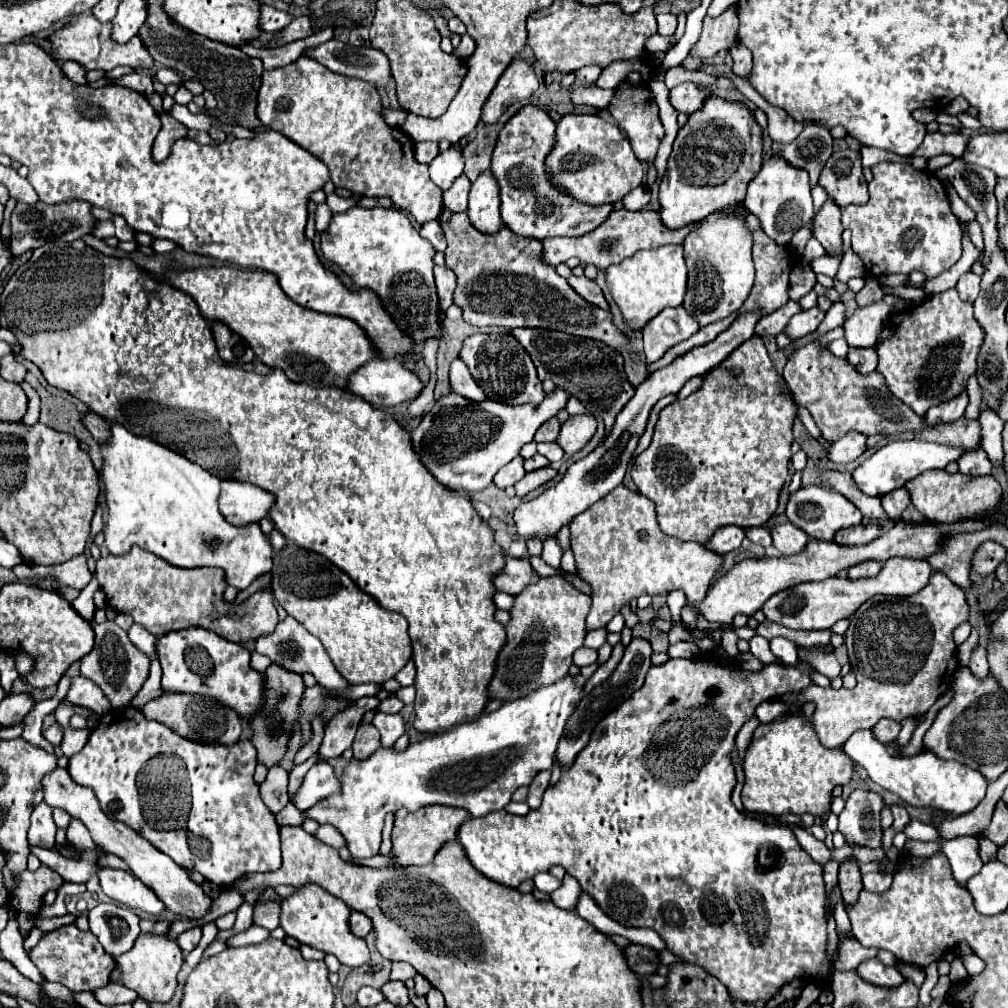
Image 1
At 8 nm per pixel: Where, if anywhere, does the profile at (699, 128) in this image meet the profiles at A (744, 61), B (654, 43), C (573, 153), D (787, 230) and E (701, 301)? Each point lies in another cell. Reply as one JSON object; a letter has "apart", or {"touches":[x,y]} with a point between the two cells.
{"A":"apart","B":"apart","C":"apart","D":{"touches":[749,182]},"E":{"touches":[718,211]}}

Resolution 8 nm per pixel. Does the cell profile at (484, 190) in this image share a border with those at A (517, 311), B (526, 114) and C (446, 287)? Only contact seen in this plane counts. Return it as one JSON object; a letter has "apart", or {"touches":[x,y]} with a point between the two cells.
{"A":{"touches":[478,229]},"B":{"touches":[499,194]},"C":"apart"}

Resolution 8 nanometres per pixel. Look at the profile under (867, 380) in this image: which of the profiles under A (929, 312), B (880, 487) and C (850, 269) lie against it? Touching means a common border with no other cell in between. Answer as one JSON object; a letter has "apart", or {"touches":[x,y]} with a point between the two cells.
{"A":{"touches":[896,395]},"B":{"touches":[941,443]},"C":"apart"}

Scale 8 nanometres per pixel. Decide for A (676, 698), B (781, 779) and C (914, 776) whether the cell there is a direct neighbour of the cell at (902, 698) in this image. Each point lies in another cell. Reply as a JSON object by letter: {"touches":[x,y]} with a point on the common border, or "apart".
{"A":{"touches":[797,693]},"B":{"touches":[819,738]},"C":{"touches":[856,731]}}

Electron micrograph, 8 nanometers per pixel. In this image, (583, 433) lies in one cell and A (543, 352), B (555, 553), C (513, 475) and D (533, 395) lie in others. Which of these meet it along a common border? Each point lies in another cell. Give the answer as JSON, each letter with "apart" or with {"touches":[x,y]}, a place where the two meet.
{"A":{"touches":[591,414]},"B":"apart","C":"apart","D":"apart"}

